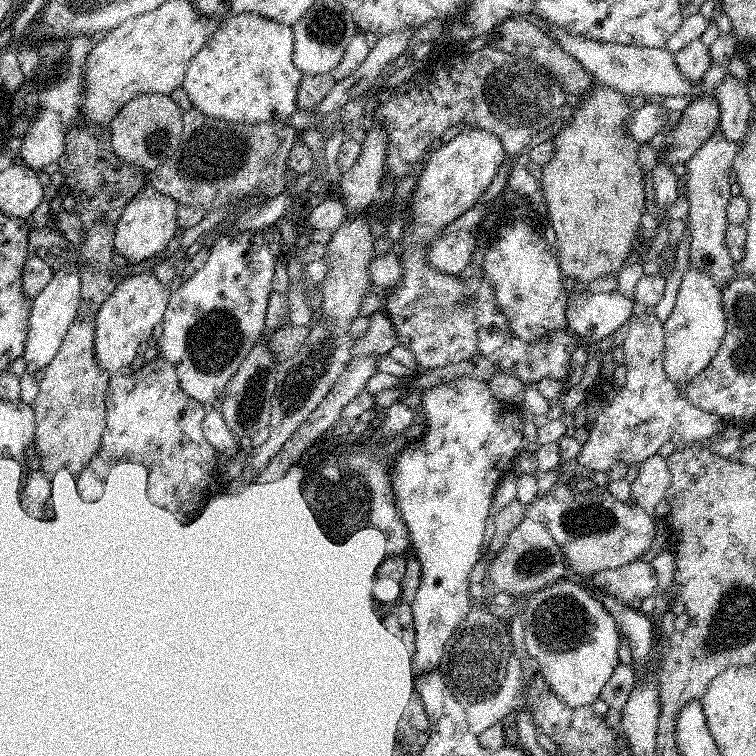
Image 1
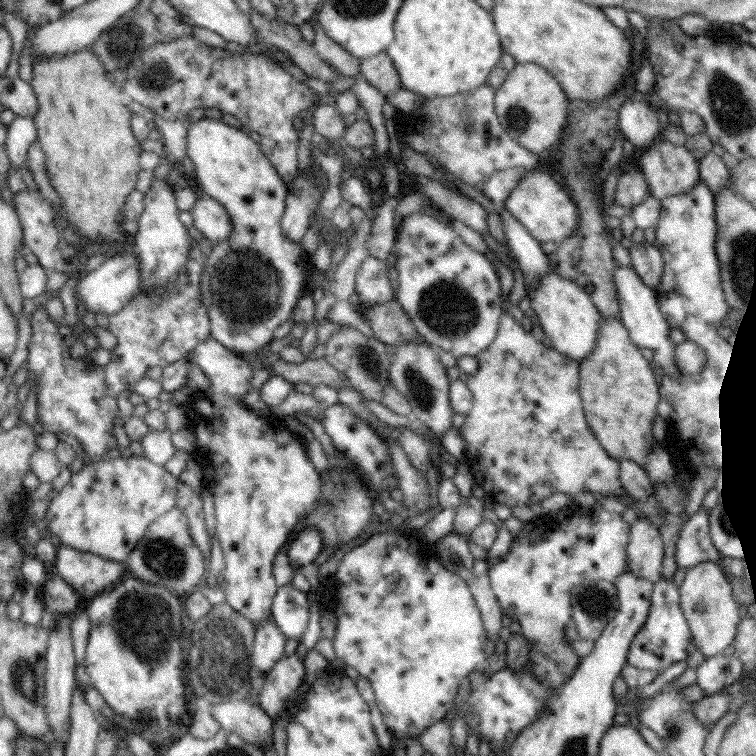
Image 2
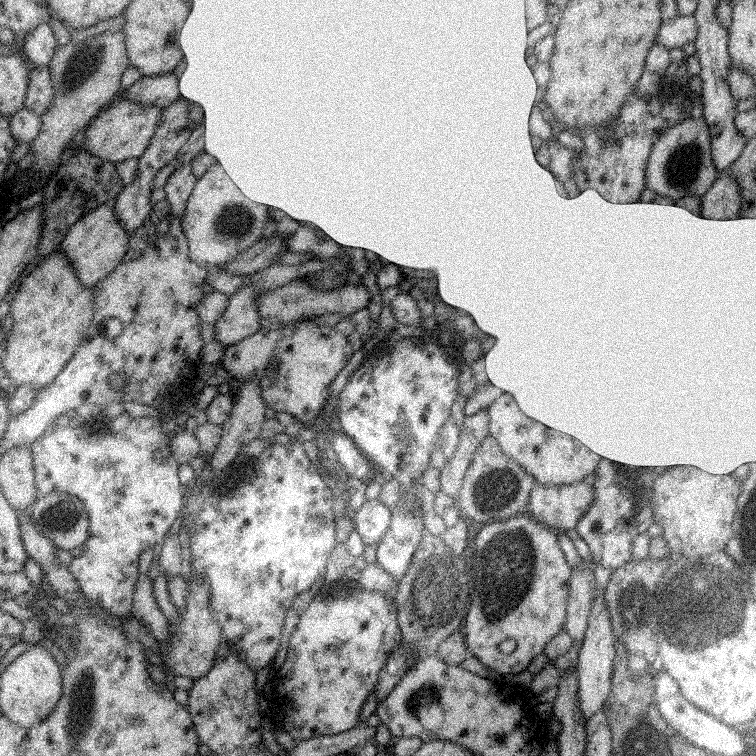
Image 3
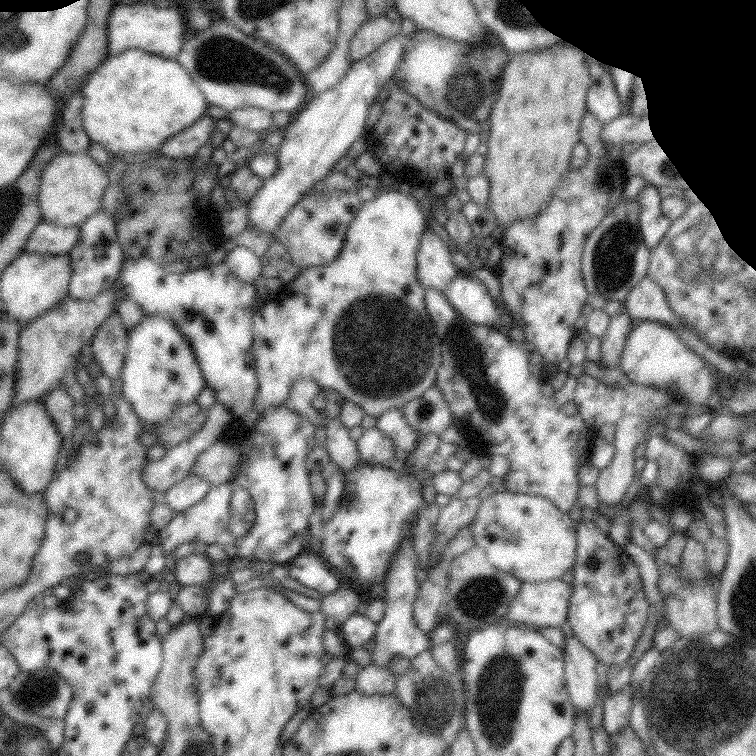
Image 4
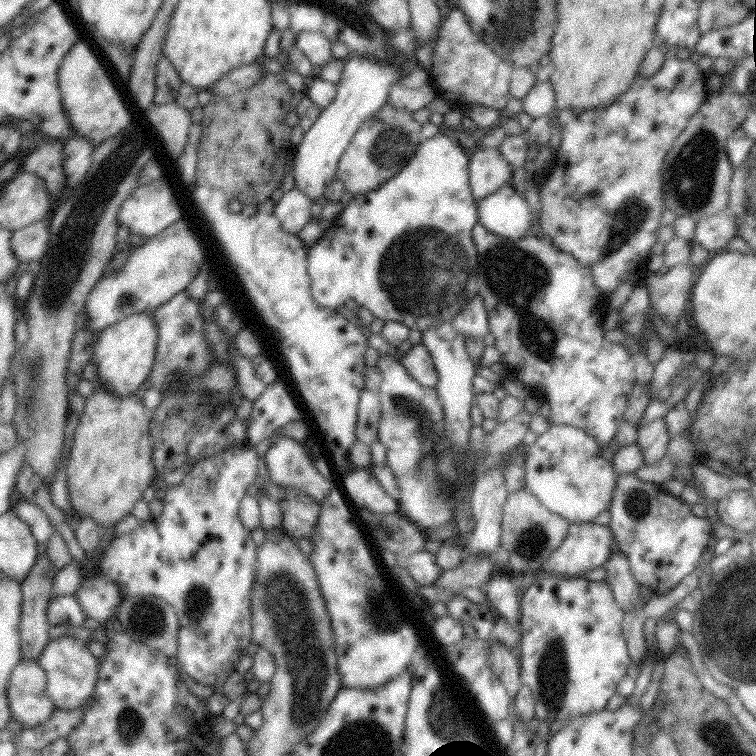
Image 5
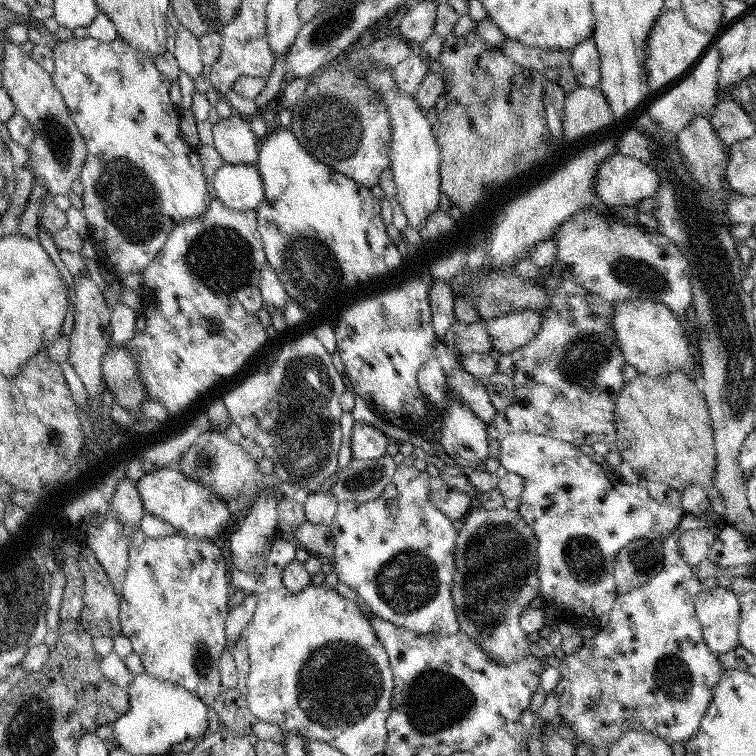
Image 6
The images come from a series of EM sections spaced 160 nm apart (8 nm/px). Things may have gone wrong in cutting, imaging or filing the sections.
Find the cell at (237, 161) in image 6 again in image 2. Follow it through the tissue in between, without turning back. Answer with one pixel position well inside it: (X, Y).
(209, 218)

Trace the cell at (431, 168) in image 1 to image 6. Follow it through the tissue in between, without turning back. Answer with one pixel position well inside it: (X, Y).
(323, 240)

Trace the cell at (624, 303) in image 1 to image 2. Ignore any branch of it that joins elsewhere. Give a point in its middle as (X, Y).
(106, 291)

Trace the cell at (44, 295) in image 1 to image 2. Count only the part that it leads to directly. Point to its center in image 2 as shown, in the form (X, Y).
(645, 327)

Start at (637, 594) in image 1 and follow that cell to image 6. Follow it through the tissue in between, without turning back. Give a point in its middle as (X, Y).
(191, 508)

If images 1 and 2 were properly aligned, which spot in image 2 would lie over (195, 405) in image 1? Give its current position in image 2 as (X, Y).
(477, 375)

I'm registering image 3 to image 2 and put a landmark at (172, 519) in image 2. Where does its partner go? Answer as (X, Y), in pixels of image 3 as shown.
(495, 445)

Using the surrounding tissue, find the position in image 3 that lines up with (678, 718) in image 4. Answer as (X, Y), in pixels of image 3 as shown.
(674, 625)

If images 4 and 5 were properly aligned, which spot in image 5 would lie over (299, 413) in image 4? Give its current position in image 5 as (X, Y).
(343, 326)

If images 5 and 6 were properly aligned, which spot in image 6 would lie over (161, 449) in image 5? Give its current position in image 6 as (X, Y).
(599, 416)

